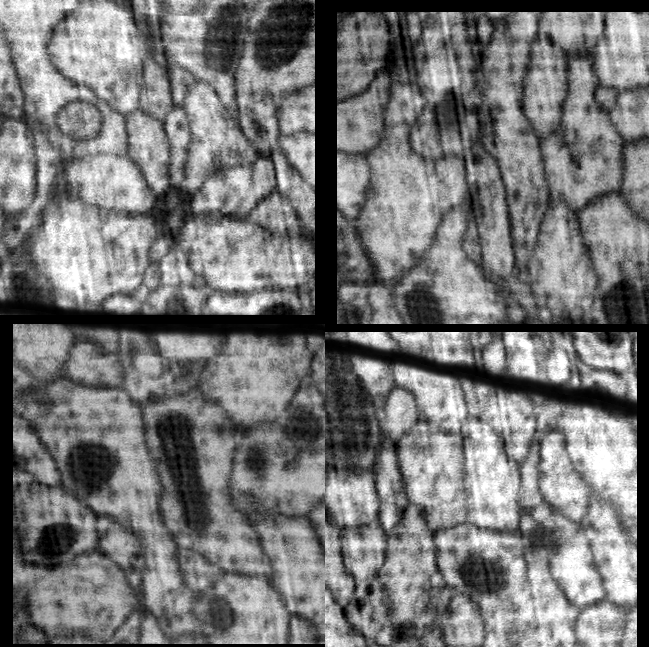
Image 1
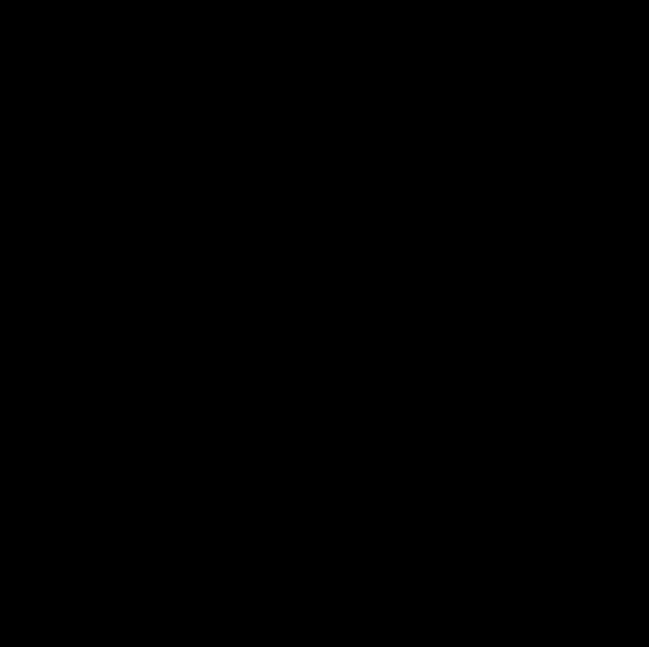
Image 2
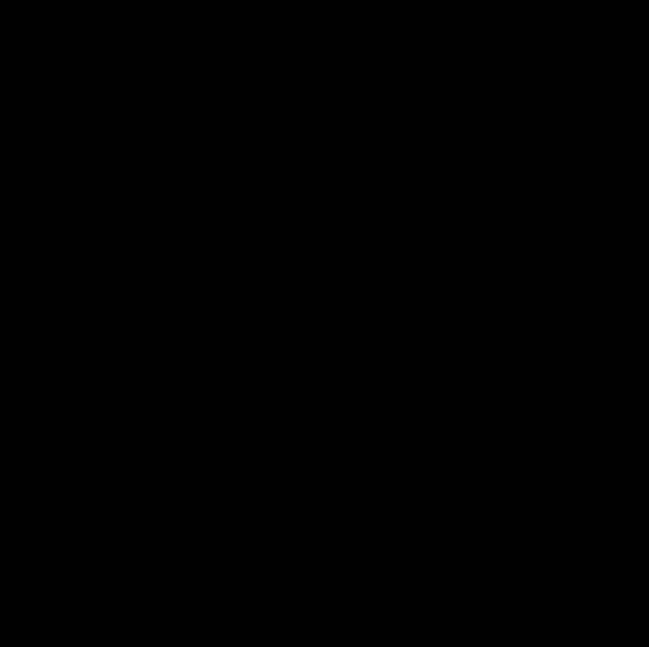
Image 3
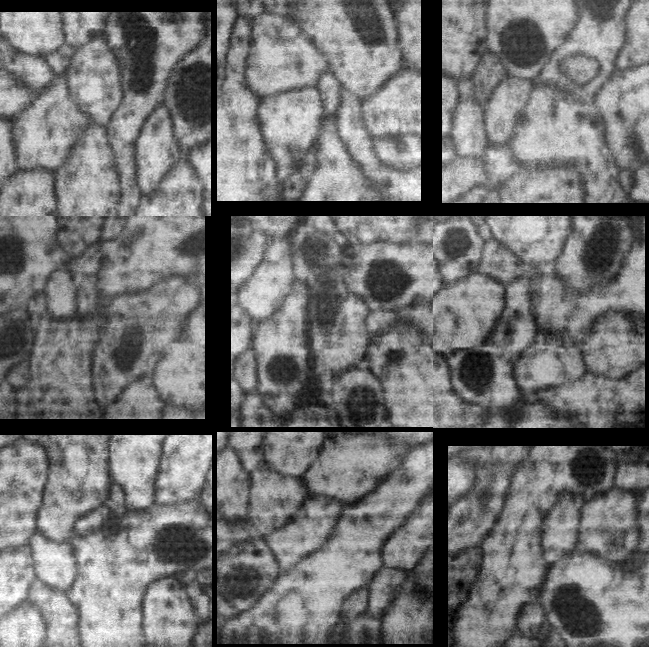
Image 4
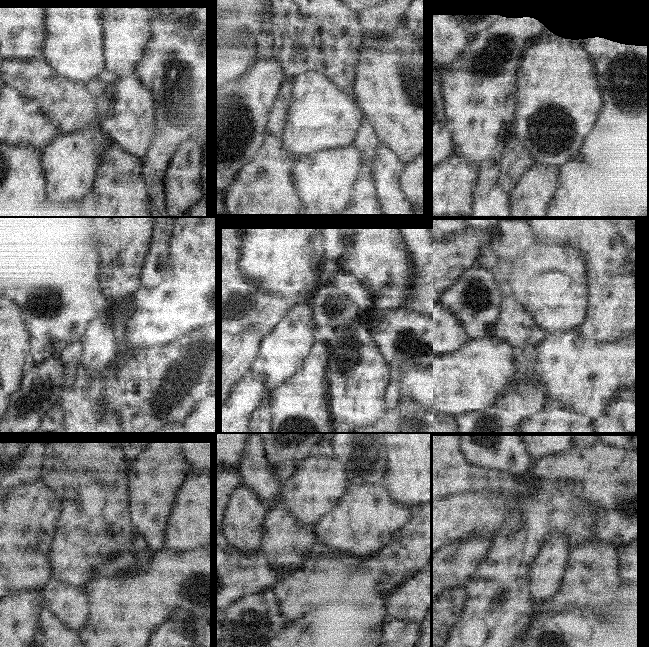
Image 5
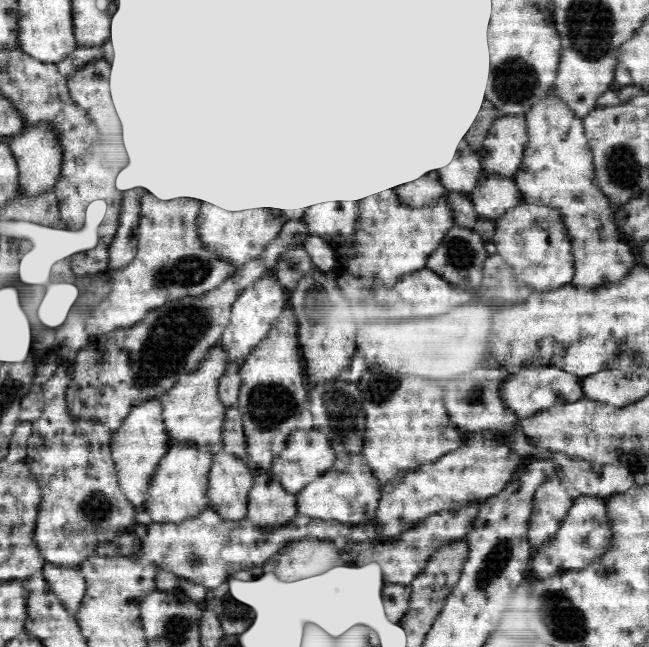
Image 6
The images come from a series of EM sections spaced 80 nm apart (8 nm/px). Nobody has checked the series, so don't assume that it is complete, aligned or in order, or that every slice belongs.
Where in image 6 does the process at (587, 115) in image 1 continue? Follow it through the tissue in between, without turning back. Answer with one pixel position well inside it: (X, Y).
(39, 157)

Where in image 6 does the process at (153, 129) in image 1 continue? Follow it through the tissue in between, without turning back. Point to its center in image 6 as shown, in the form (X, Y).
(503, 153)

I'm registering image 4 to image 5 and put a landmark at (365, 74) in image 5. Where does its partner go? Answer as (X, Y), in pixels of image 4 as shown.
(320, 12)

